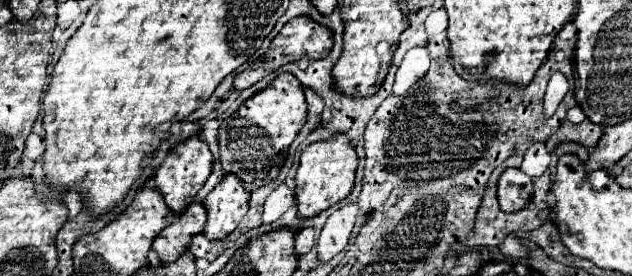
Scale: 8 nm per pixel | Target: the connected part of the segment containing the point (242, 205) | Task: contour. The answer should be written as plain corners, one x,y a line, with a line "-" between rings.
225,175
223,181
205,197
207,225
203,235
207,239
225,239
237,229
249,209
249,193
235,175

